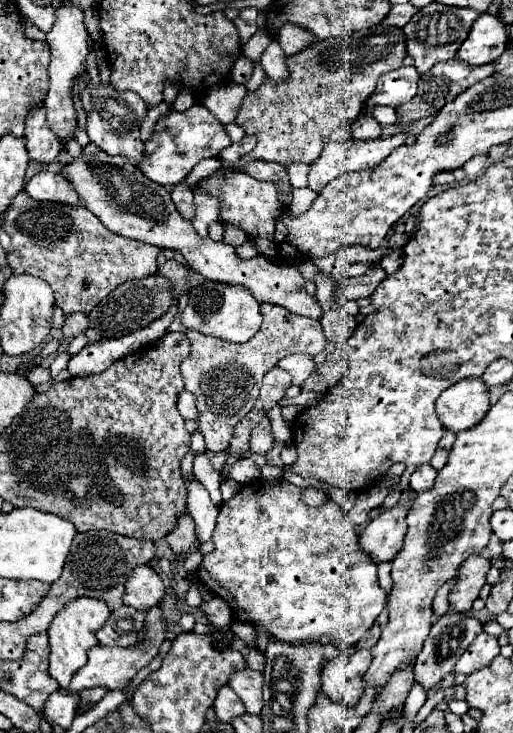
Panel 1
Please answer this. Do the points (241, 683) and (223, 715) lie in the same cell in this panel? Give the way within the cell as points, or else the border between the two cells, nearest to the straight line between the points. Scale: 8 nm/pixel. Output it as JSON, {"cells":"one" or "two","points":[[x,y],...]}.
{"cells":"two","points":[[228,684],[236,692],[236,695],[240,697],[242,703],[244,703],[245,705],[247,712]]}

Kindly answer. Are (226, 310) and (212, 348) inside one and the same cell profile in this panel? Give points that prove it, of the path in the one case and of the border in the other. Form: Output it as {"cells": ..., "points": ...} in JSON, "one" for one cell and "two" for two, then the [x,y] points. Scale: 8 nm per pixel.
{"cells":"two","points":[[188,330],[196,330],[204,335],[230,341],[230,343],[246,343],[260,330],[262,316],[259,308],[261,306]]}

